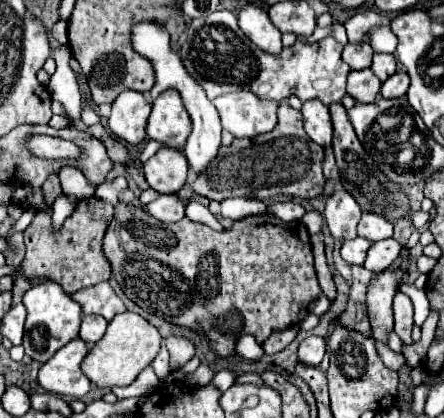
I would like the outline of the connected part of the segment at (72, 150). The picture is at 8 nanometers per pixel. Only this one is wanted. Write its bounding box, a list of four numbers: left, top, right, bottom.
[26,135,81,159]

